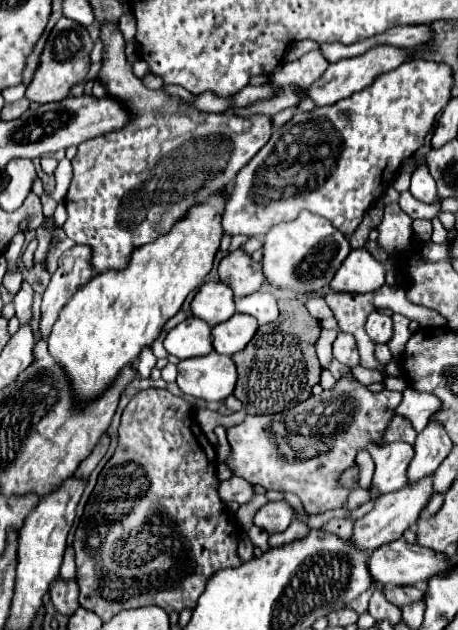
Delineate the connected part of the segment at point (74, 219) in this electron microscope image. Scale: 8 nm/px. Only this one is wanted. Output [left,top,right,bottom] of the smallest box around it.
[63,21,271,273]

